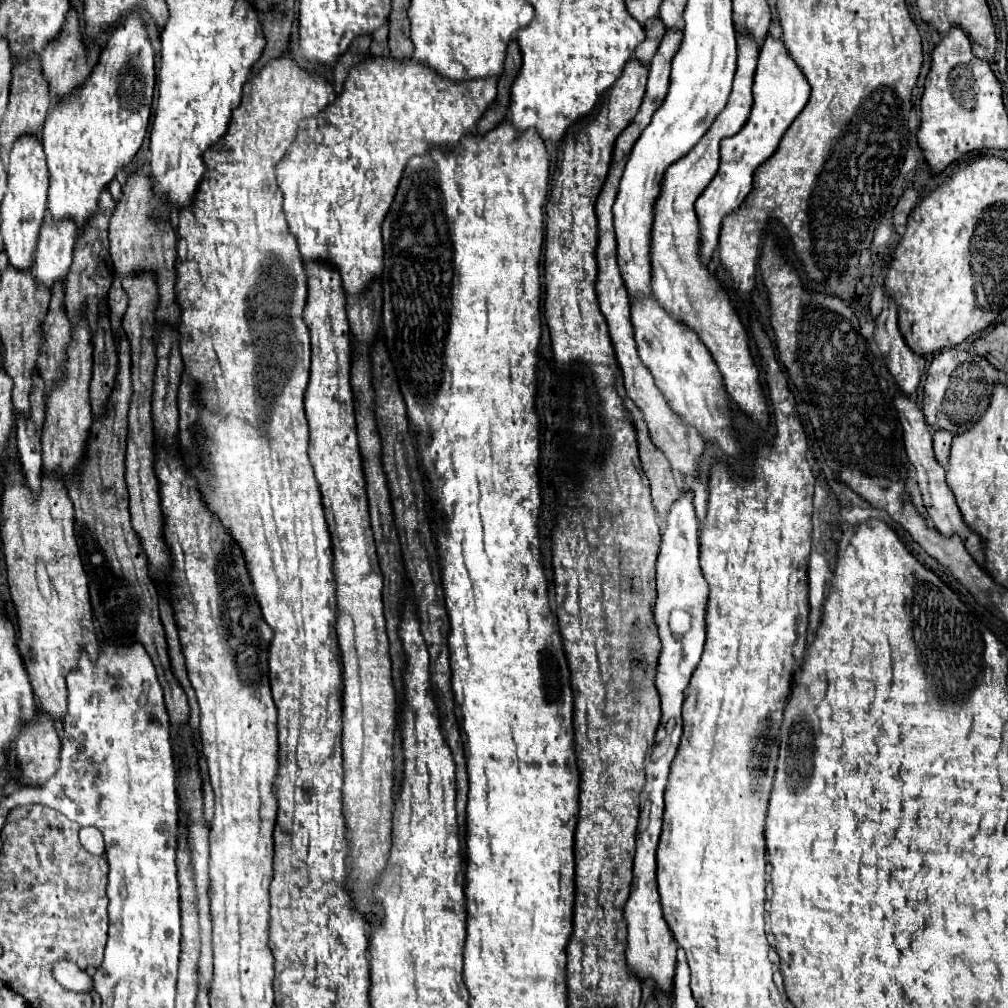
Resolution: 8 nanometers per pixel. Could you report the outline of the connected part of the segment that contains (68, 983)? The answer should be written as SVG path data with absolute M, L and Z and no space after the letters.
M59 960L53 964L53 978L71 992L91 992L93 990L91 976L85 970L81 970L77 964L67 962L67 960Z

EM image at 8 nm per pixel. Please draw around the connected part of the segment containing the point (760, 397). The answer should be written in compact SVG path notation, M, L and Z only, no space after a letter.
M739 34L737 36L739 58L737 58L737 72L733 82L733 92L725 110L715 118L711 128L705 136L693 146L693 150L669 166L663 178L661 194L655 204L655 222L653 222L653 294L659 304L681 324L691 328L707 350L713 354L721 376L725 380L729 396L735 400L739 410L743 410L755 424L761 428L769 426L769 410L765 404L765 394L759 382L759 370L749 350L749 334L731 306L731 300L721 286L719 278L709 272L705 264L699 262L699 248L701 248L701 234L699 234L699 220L695 214L695 200L707 188L711 178L717 174L719 168L719 142L725 136L737 134L749 118L749 110L753 104L751 86L753 74L757 68L759 48L751 36Z

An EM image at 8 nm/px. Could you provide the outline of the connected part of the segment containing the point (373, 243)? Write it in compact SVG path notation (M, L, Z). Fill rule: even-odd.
M365 56L361 64L351 68L343 92L317 116L299 122L293 144L277 164L277 182L285 196L283 210L291 232L297 236L303 262L329 262L339 268L347 294L363 292L375 276L381 276L381 222L395 198L395 188L399 186L407 160L427 152L431 146L453 148L463 134L475 128L495 96L497 78L493 76L453 82L413 58Z

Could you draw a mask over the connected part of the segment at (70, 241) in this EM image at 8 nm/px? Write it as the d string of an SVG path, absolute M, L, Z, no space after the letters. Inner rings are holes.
M47 216L43 220L33 268L33 276L41 286L53 288L57 280L67 276L77 232L75 222L69 218L55 222Z

